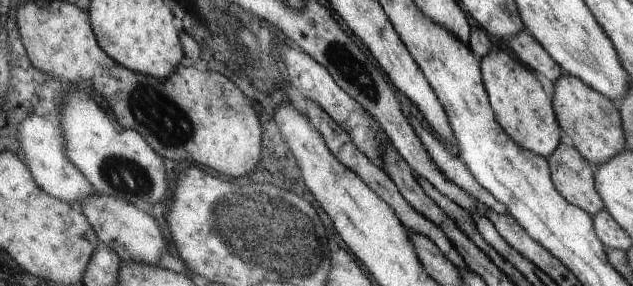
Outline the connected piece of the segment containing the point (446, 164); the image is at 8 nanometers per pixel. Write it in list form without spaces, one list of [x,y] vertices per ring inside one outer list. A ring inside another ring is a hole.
[[[412,117],[411,125],[426,146],[430,157],[439,165],[439,169],[457,185],[461,186],[466,192],[469,192],[478,202],[483,202],[489,210],[496,211],[500,214],[509,213],[507,206],[497,201],[491,192],[488,192],[469,171],[465,162],[460,157],[454,157],[443,147],[431,131],[427,131],[416,118]]]

